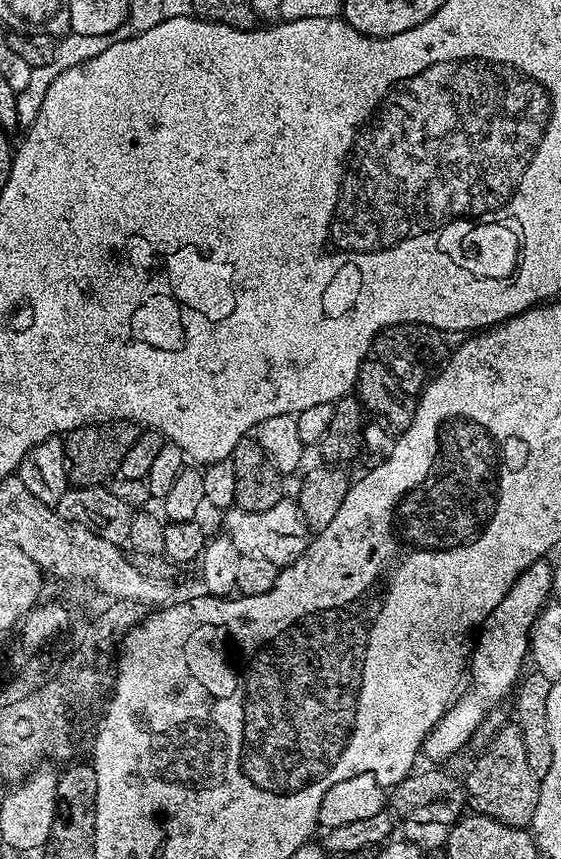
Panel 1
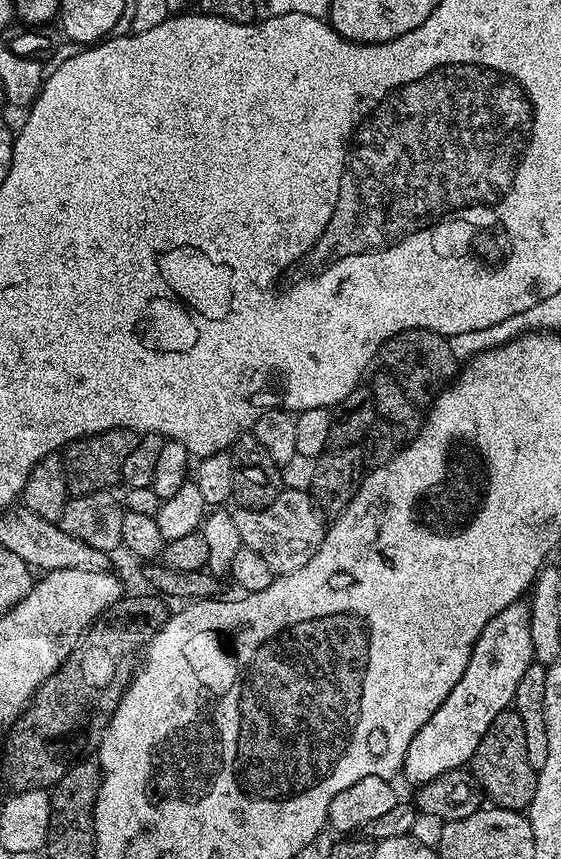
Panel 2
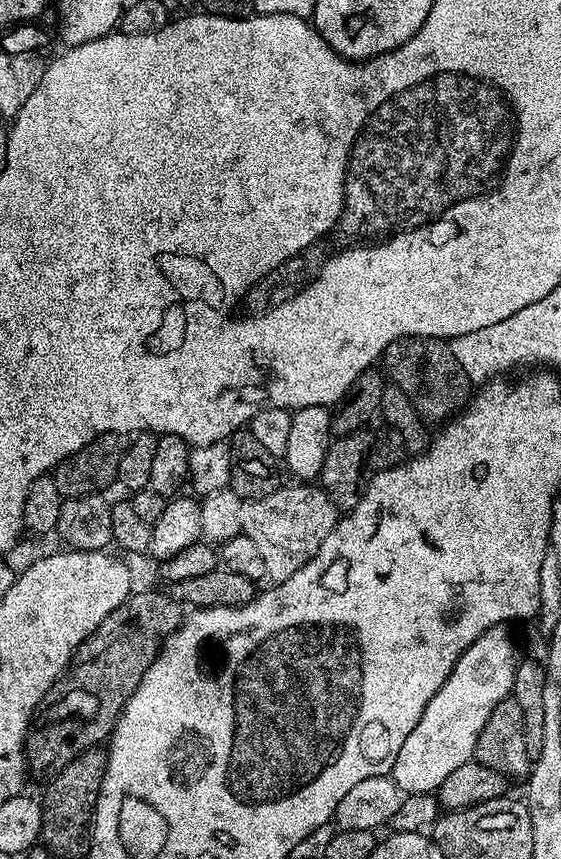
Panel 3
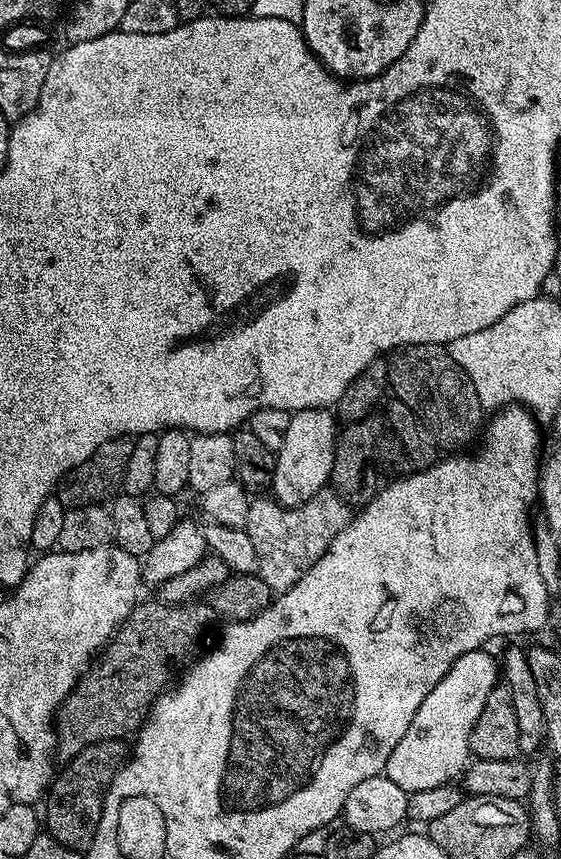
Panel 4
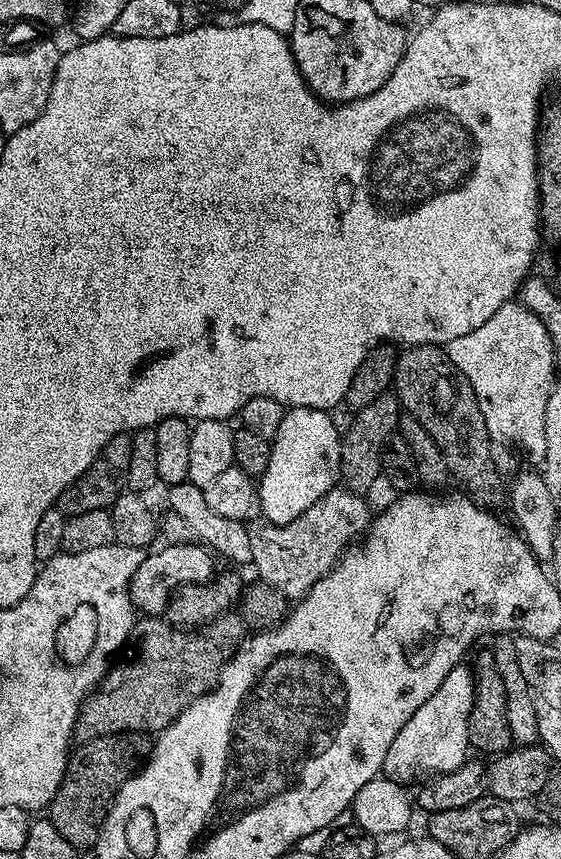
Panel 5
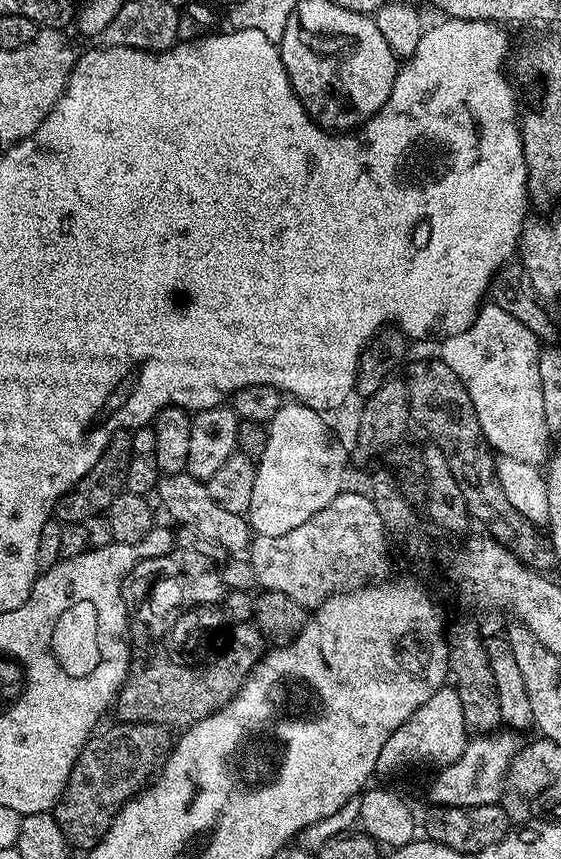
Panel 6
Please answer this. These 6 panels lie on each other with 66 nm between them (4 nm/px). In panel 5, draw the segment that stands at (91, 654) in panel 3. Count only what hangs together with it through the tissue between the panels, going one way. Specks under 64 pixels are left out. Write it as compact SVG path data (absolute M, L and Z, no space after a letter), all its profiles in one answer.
M236 610L226 611L192 631L177 630L168 622L159 624L156 618L140 619L133 623L130 633L134 644L136 640L136 649L132 652L133 660L128 660L125 664L113 663L95 691L86 697L76 719L74 736L77 741L93 740L119 732L159 734L187 704L212 691L220 679L220 669L236 655L246 639L244 618Z

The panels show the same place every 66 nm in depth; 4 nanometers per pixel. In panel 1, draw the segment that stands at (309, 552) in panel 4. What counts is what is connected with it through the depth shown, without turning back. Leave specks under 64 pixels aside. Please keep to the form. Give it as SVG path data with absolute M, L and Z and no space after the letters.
M280 500L270 510L247 512L235 506L223 513L223 535L234 542L234 546L246 558L263 558L265 562L274 562L278 569L287 568L308 549L310 529L300 513L300 506Z

